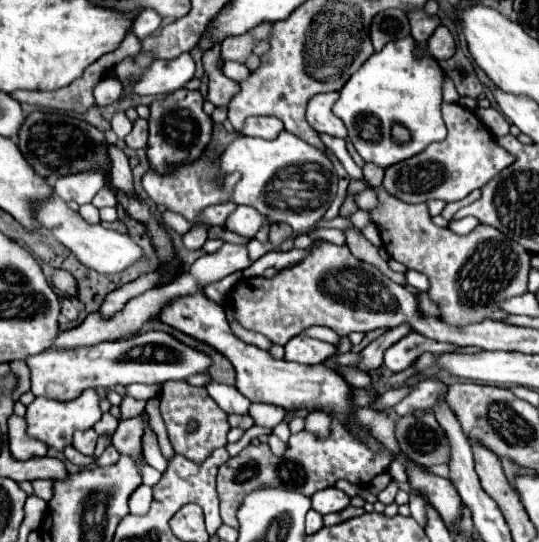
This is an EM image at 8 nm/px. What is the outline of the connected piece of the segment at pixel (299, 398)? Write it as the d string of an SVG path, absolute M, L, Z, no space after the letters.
M197 292L193 296L183 296L177 302L167 304L161 314L157 316L161 322L217 348L221 354L225 354L231 364L235 366L237 372L237 388L243 396L247 396L251 402L267 402L275 406L283 406L285 410L297 408L317 408L333 418L339 418L339 422L347 422L347 430L355 434L361 442L367 444L369 450L383 452L387 450L357 418L355 418L355 386L351 386L339 372L327 368L325 364L315 364L315 366L303 366L297 362L287 362L287 360L275 360L267 350L261 350L257 346L241 342L229 328L223 306L207 300L203 292Z

